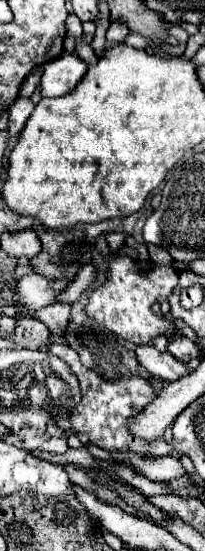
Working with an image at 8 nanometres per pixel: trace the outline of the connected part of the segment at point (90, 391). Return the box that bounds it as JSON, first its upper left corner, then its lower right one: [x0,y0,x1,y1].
[48,342,172,456]

